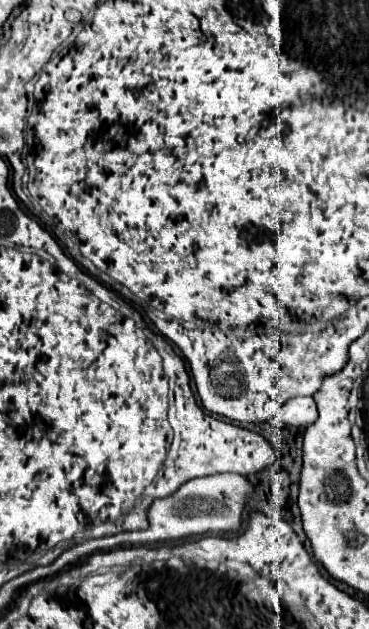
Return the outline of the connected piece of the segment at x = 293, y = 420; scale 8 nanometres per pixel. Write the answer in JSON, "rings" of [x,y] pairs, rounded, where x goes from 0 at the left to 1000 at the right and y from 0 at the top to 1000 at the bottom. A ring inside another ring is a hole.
{"rings":[[[797,631],[764,644],[748,666],[775,679],[835,679],[856,669],[856,641],[846,631]]]}

